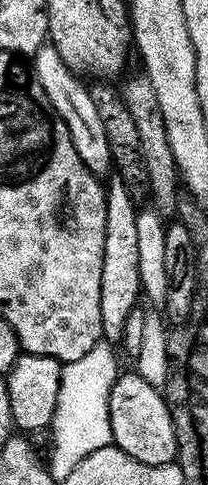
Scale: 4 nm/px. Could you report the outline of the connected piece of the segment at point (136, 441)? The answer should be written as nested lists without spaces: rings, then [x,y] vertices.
[[[129,372],[122,373],[113,383],[109,397],[112,445],[127,452],[127,456],[152,466],[167,464],[178,457],[177,430],[173,427],[173,414],[161,393],[158,387],[148,386],[137,373]]]

